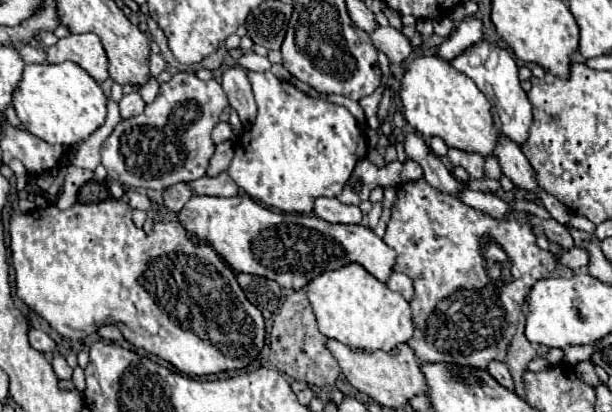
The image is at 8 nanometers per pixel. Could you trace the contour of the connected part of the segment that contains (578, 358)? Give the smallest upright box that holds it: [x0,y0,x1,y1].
[564,346,594,366]

